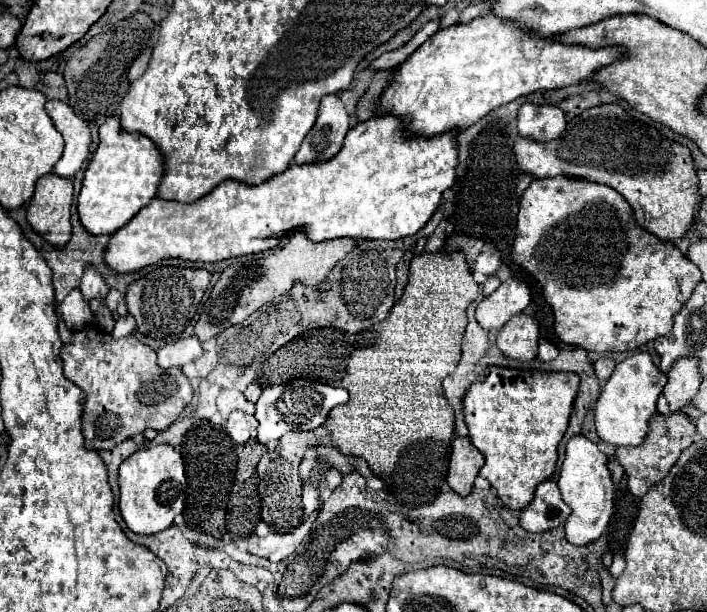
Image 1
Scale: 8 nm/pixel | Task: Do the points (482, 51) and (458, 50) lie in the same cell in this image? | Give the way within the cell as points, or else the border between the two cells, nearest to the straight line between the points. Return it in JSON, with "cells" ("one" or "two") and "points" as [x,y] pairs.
{"cells":"one","points":[[470,51]]}

